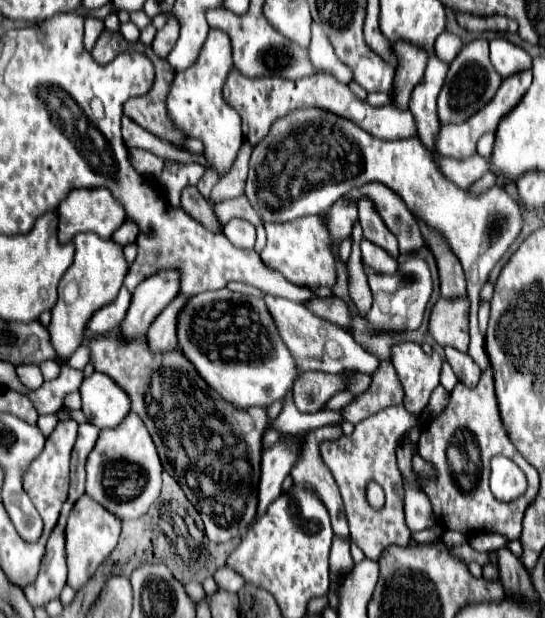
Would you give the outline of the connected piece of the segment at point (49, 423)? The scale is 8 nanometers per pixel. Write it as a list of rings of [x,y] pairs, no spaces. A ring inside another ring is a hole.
[[[56,414],[40,415],[38,417],[37,426],[47,438],[58,424]]]

